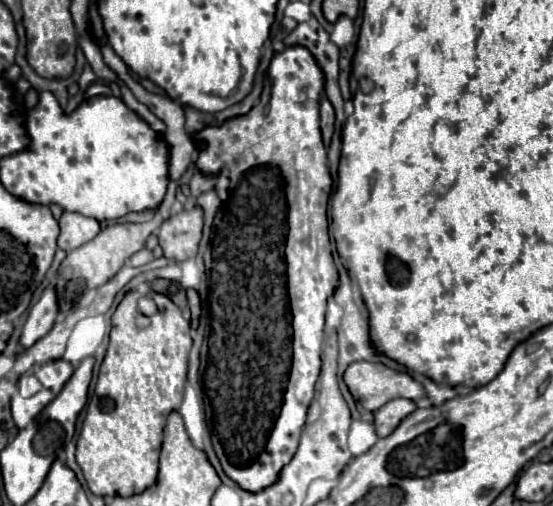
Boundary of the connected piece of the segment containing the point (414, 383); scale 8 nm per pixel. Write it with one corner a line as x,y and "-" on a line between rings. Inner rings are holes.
381,361
351,363
345,371
345,383
347,383
351,395
355,397
355,401
371,413
375,413
381,405
385,405
385,401
391,401
397,397
405,397
411,401
419,401
419,399
427,397
427,391
425,391
425,385
421,383
421,379
417,379
415,375
411,375
407,371
395,371
391,367
385,367

